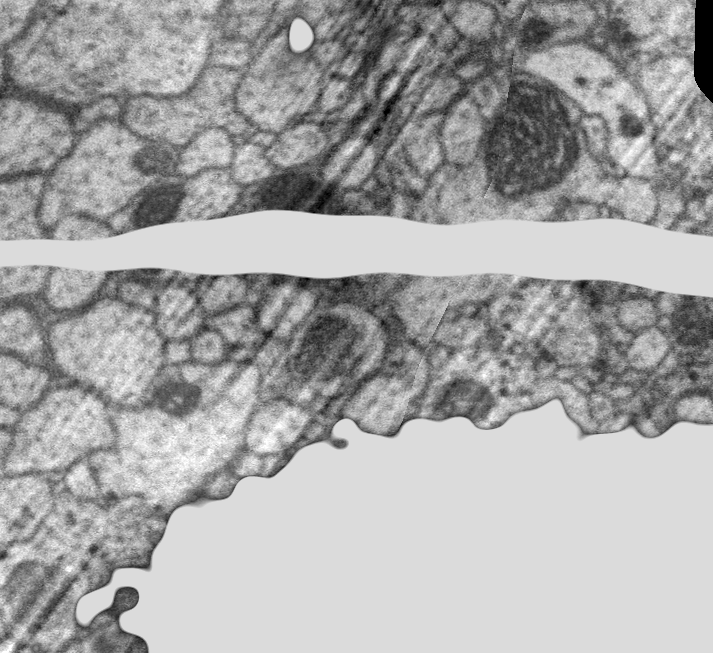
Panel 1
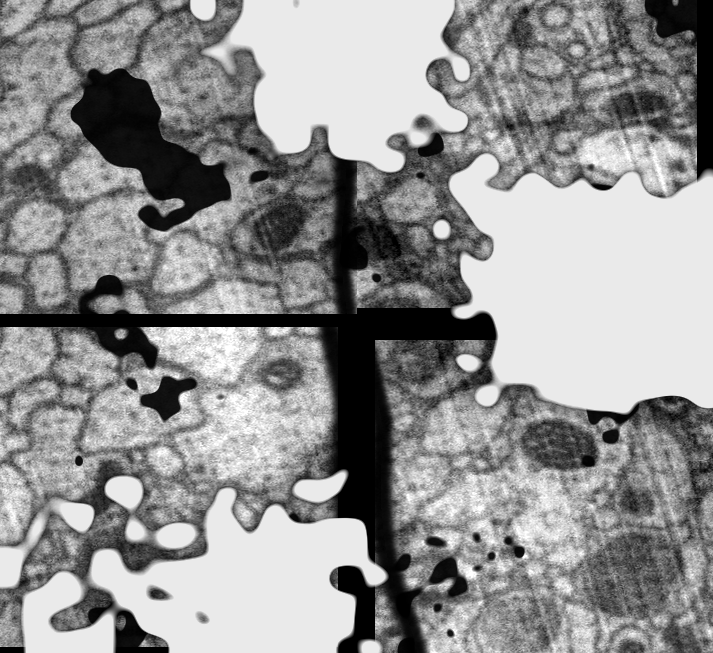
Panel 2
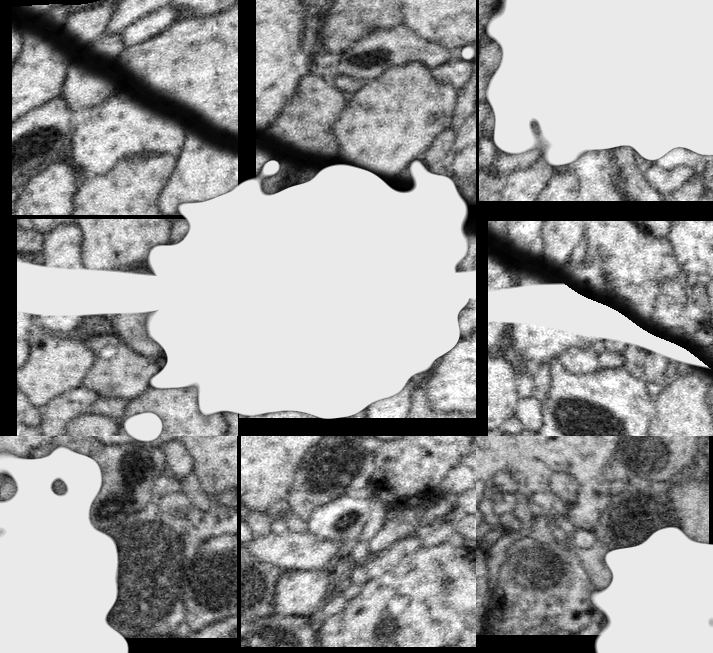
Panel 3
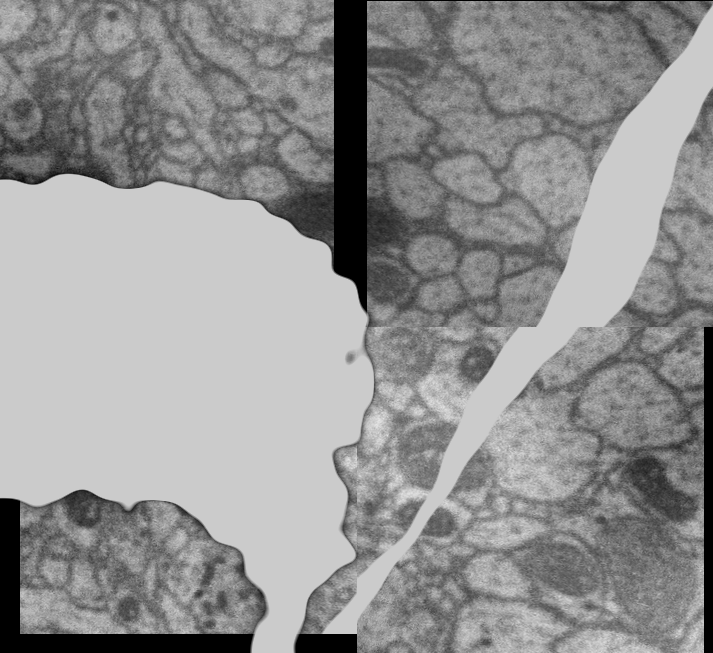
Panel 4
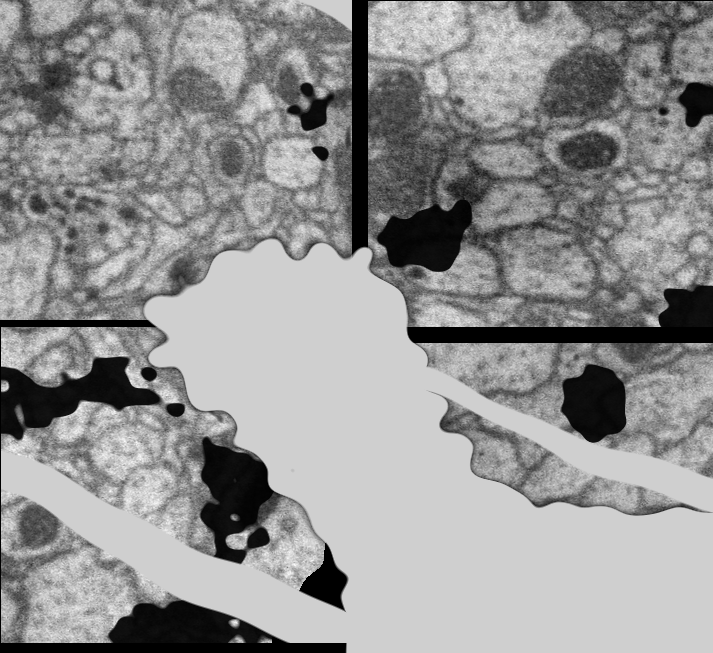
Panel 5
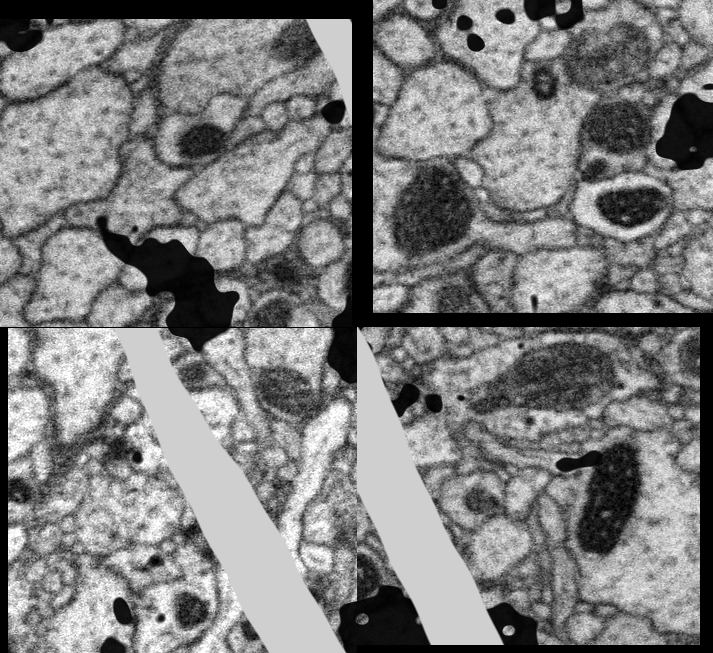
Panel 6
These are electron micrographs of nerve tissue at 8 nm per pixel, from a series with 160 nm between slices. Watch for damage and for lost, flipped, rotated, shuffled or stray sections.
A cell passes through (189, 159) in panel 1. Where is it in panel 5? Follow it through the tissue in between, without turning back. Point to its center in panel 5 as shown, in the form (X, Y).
(563, 476)

